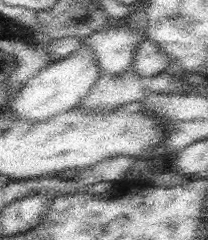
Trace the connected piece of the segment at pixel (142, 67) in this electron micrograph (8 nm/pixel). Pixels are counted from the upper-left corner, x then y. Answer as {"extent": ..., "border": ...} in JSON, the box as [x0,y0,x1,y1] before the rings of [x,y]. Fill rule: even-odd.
{"extent":[133,38,170,83],"border":[[[146,38],[137,46],[133,66],[141,79],[149,83],[153,77],[170,71],[170,61],[168,55],[165,54],[165,51],[162,51],[162,48],[157,43]]]}

